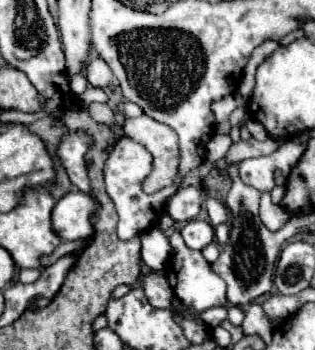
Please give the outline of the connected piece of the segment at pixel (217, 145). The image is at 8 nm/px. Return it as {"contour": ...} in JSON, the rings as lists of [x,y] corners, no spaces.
{"contour":[[[214,134],[206,146],[206,160],[216,164],[218,160],[222,160],[226,156],[230,146],[232,146],[232,140],[228,134]]]}

